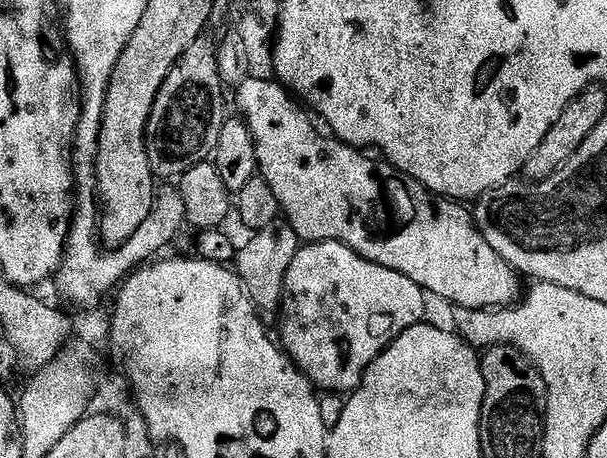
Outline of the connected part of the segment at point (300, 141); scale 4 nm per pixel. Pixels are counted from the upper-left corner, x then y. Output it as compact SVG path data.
M248 77L241 85L236 86L235 93L237 93L238 109L236 109L236 112L243 118L245 128L249 131L249 137L253 140L259 175L263 179L267 179L267 183L271 183L271 191L275 191L275 199L279 199L284 220L289 222L290 227L296 231L297 236L301 238L302 242L341 241L347 247L354 249L361 257L379 263L391 271L399 271L399 275L407 275L407 279L411 279L411 283L415 283L419 288L424 289L426 294L433 296L434 293L435 296L442 297L445 301L450 301L450 306L453 307L495 309L512 305L522 296L522 278L519 276L517 270L512 269L512 267L502 259L499 255L499 251L495 251L495 247L491 247L491 243L487 243L484 233L477 227L474 214L470 212L470 210L468 213L468 211L465 210L468 208L466 208L464 204L448 200L444 197L438 197L436 193L429 192L429 190L425 189L415 179L411 179L403 171L399 171L395 166L389 164L389 162L384 159L378 159L368 152L354 149L352 145L346 145L345 142L338 141L337 138L332 135L320 137L320 135L317 134L316 127L313 126L314 118L294 100L289 90L276 79L264 81L263 79Z

